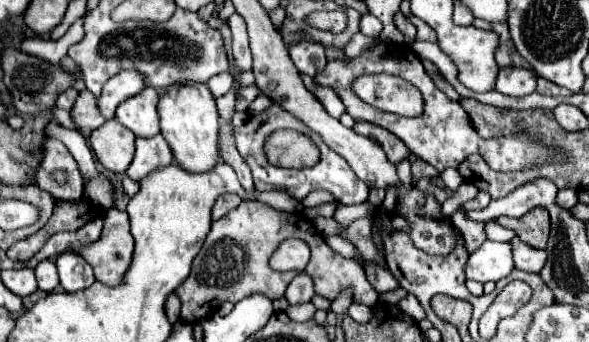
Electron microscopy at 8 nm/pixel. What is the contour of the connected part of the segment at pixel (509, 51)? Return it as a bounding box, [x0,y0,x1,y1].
[473,19,531,69]

